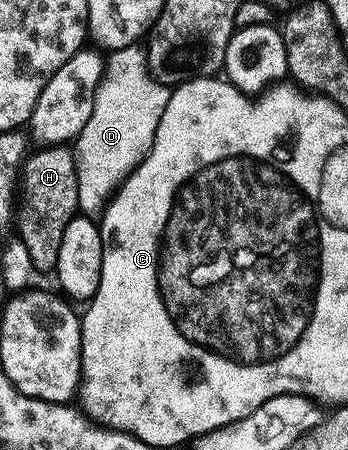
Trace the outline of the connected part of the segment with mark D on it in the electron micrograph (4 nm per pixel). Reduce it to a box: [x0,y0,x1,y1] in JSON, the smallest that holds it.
[75,46,170,216]

